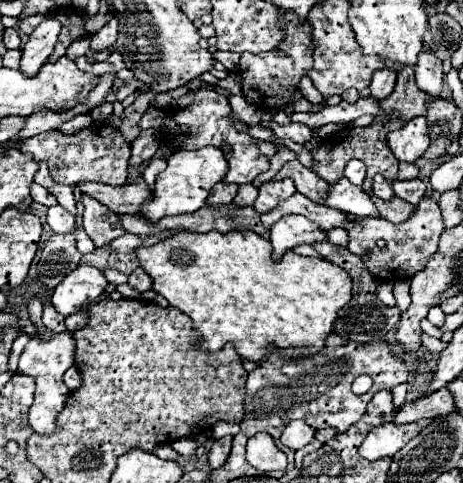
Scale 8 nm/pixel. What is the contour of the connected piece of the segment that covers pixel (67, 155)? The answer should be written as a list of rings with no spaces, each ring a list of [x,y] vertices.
[[[95,121],[93,127],[81,129],[75,135],[65,135],[61,131],[47,131],[39,137],[23,141],[19,147],[23,153],[31,153],[37,163],[45,161],[55,183],[77,185],[83,181],[97,181],[105,185],[123,185],[127,181],[127,165],[131,157],[129,143],[121,137],[117,129],[105,121]]]

